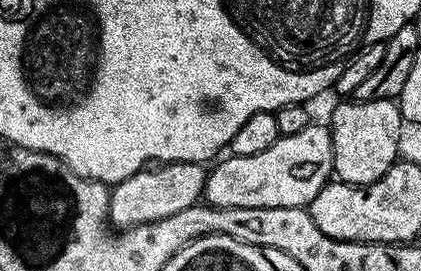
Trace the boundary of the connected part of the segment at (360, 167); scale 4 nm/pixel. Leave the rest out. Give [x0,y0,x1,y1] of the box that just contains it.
[332,99,402,185]

